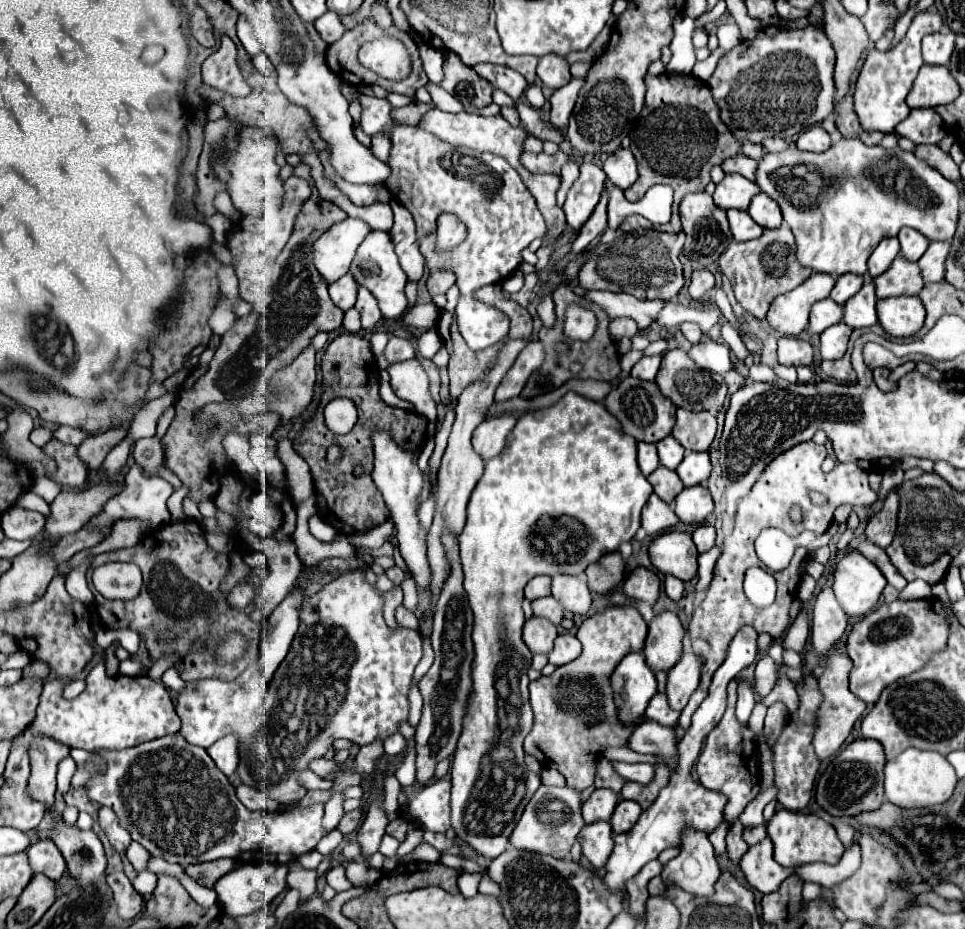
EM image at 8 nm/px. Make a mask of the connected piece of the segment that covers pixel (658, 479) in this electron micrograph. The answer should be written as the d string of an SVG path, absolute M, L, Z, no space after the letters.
M662 465L652 475L648 475L648 481L654 487L654 493L666 503L672 503L676 499L676 495L684 489L684 483L680 481L678 473L672 469L666 469Z

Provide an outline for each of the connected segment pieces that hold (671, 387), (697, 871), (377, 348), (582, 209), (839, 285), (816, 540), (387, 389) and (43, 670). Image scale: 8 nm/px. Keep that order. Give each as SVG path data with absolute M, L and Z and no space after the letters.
M672 349L664 353L662 367L656 375L656 385L660 387L662 395L672 399L676 407L692 407L694 411L702 409L720 409L726 399L726 385L722 379L702 379L702 371L696 367L696 363L690 359L690 355L684 349Z
M686 827L680 839L680 853L666 863L664 883L676 883L692 895L712 895L720 867L708 833Z
M376 331L376 333L372 333L372 335L370 335L370 343L372 343L372 351L374 351L374 355L380 355L380 353L384 351L386 343L388 343L388 333L384 333L384 331Z
M594 163L580 165L580 177L570 187L564 203L564 213L570 229L580 231L580 227L592 215L596 203L600 201L604 179L606 179L606 173L598 165Z
M846 273L846 275L840 275L830 297L838 303L838 305L844 305L852 295L856 295L862 287L864 279L860 275L852 275L852 273Z
M804 531L804 533L800 533L800 535L796 537L796 541L798 541L798 545L802 545L802 547L808 549L808 557L800 563L800 577L802 577L802 575L806 573L806 565L808 565L810 561L814 561L816 549L830 543L830 533L826 531L826 533L822 533L822 535L816 535L816 533L812 533L812 531Z
M380 371L380 397L390 405L390 407L398 407L398 409L406 409L406 411L414 411L412 403L396 397L396 393L392 391L392 385L390 385L390 375L388 371Z
M36 659L36 661L32 661L32 663L24 669L24 677L28 677L28 675L38 675L40 679L46 679L46 677L50 675L50 669L48 669L48 665L46 665L44 661Z

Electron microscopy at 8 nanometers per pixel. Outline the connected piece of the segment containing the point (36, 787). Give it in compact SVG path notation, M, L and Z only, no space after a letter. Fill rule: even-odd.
M38 739L36 743L32 743L30 751L32 773L30 773L28 793L32 793L34 799L40 799L42 803L48 803L48 807L54 805L58 763L68 755L70 749L52 739Z

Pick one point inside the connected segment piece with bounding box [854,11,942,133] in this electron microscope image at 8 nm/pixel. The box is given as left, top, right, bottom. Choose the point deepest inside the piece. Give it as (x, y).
(880, 100)

